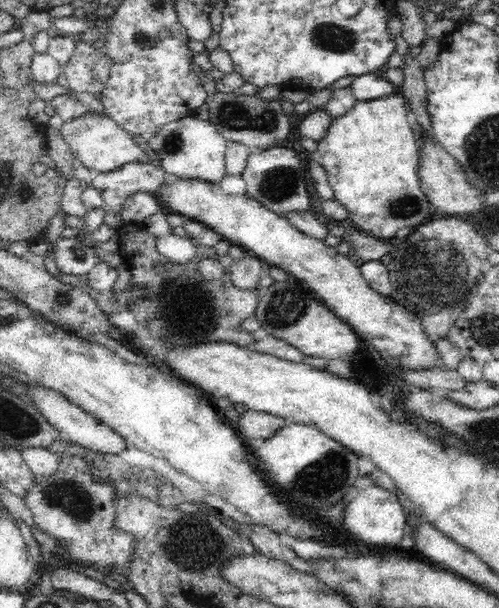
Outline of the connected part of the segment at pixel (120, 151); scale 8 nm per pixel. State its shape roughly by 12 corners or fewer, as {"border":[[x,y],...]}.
{"border":[[106,112],[64,122],[61,136],[94,173],[149,163]]}

